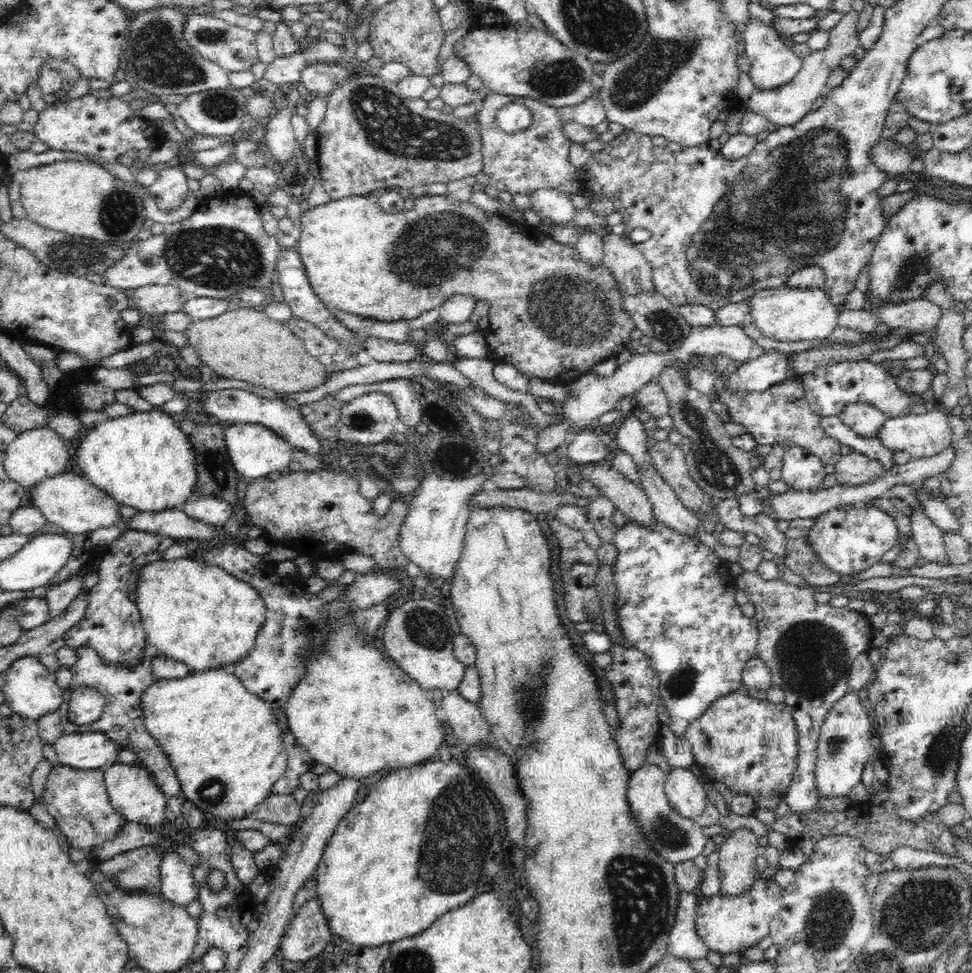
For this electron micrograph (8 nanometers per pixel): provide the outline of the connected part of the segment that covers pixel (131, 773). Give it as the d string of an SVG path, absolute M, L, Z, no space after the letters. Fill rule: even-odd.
M116 761L116 764L104 769L104 781L112 807L124 816L127 822L146 825L149 830L164 829L164 813L169 798L162 793L153 779L153 773L145 765L136 766Z

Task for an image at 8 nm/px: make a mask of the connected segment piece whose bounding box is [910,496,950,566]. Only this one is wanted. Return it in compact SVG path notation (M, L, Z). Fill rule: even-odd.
M917 496L912 498L910 522L912 539L916 541L919 556L925 562L936 562L940 566L948 566L950 562L944 546L942 530L926 516Z

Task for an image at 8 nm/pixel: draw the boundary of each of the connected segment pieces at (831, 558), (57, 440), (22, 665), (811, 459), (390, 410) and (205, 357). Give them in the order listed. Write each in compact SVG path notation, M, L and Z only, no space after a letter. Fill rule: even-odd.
M842 506L814 518L808 543L821 564L840 575L856 575L880 562L882 555L898 543L896 521L875 506Z
M43 427L17 434L17 438L8 445L4 453L3 465L8 478L20 486L27 487L59 475L67 470L66 466L71 462L67 445L68 443L54 430Z
M28 655L16 659L7 668L5 686L2 690L5 702L16 715L22 715L35 721L54 709L58 710L63 703L64 689L56 683L54 673L55 671L48 670L42 664L39 656Z
M790 446L785 449L782 478L794 491L816 491L822 488L827 473L820 457L805 448Z
M371 392L342 404L338 443L346 441L373 445L386 442L394 432L398 409L394 399L383 392Z
M234 304L229 311L216 316L216 318L193 321L184 330L184 336L191 348L198 353L202 363L224 378L245 380L279 393L309 391L318 388L327 380L326 369L315 357L308 354L306 347L304 347L304 341L297 338L282 322L271 320L258 307L247 308Z

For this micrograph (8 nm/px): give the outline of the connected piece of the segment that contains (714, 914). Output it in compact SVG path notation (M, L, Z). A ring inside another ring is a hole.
M759 878L748 892L740 896L717 895L706 897L699 902L696 916L696 931L700 940L722 956L729 952L744 951L757 945L769 935L771 921L783 908L782 888L774 880Z

